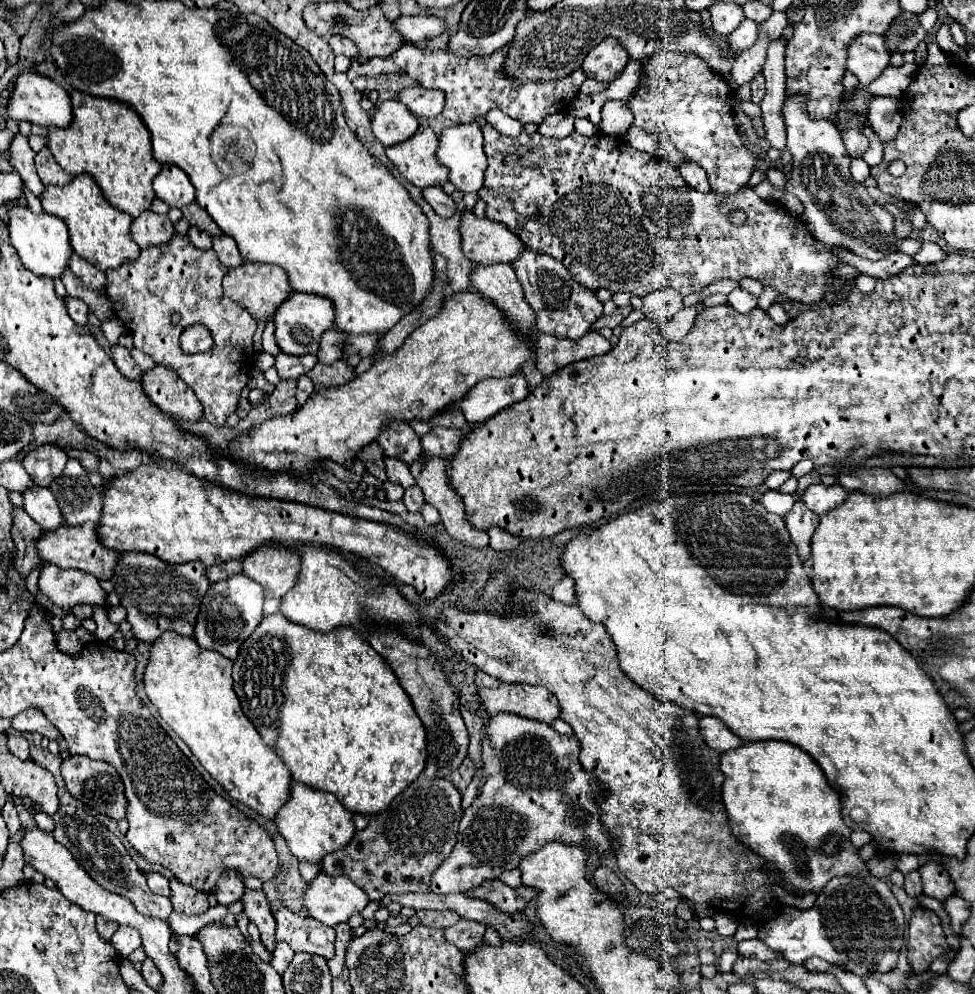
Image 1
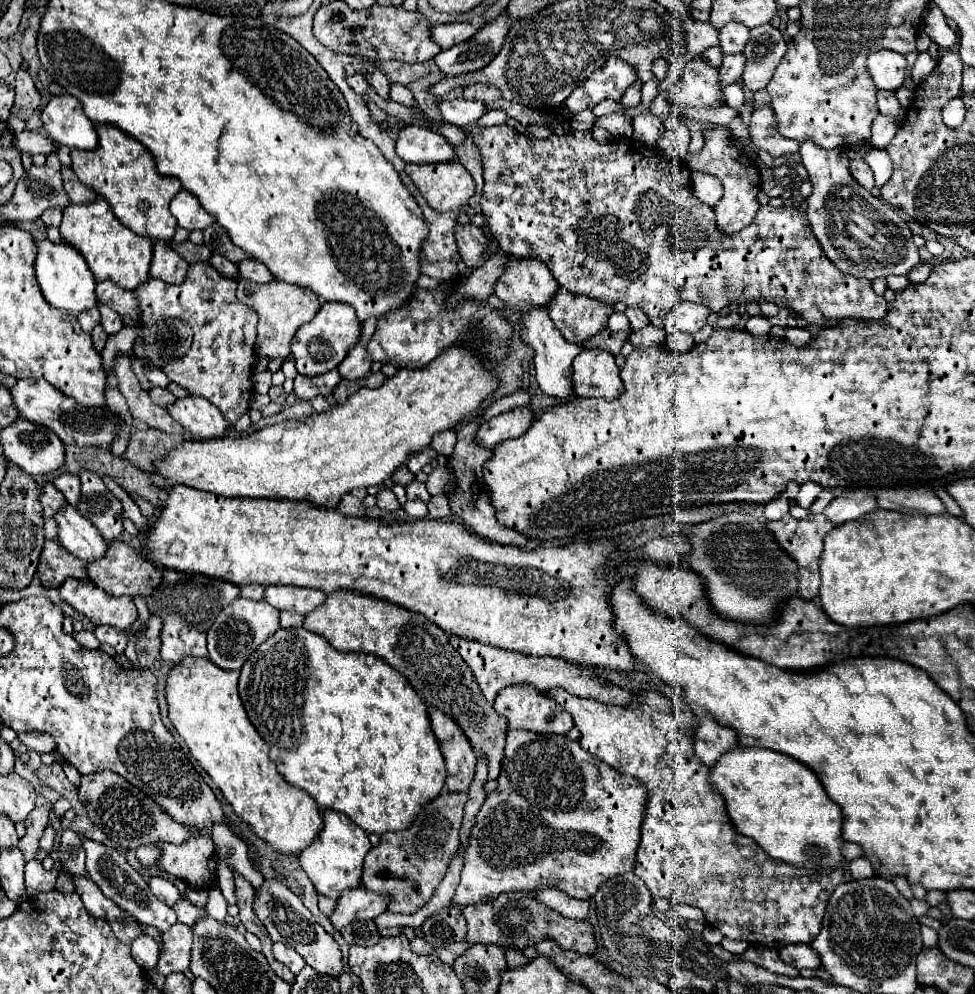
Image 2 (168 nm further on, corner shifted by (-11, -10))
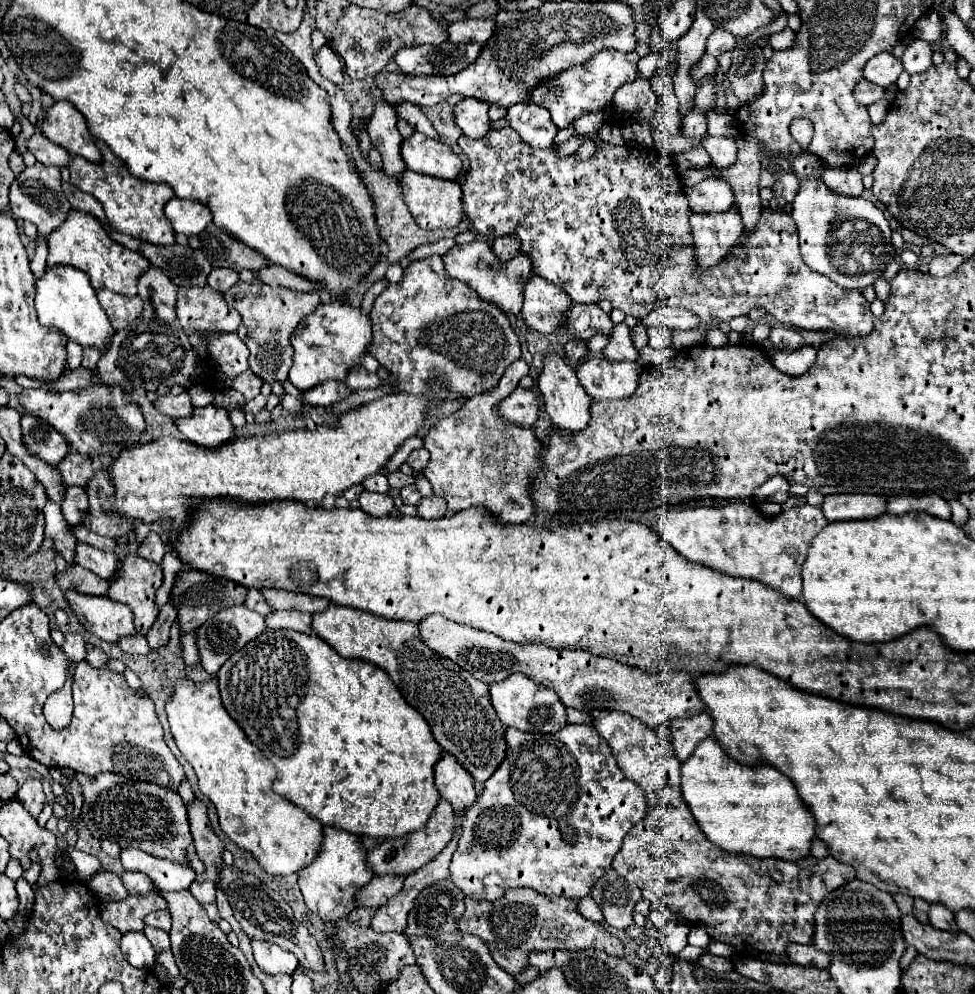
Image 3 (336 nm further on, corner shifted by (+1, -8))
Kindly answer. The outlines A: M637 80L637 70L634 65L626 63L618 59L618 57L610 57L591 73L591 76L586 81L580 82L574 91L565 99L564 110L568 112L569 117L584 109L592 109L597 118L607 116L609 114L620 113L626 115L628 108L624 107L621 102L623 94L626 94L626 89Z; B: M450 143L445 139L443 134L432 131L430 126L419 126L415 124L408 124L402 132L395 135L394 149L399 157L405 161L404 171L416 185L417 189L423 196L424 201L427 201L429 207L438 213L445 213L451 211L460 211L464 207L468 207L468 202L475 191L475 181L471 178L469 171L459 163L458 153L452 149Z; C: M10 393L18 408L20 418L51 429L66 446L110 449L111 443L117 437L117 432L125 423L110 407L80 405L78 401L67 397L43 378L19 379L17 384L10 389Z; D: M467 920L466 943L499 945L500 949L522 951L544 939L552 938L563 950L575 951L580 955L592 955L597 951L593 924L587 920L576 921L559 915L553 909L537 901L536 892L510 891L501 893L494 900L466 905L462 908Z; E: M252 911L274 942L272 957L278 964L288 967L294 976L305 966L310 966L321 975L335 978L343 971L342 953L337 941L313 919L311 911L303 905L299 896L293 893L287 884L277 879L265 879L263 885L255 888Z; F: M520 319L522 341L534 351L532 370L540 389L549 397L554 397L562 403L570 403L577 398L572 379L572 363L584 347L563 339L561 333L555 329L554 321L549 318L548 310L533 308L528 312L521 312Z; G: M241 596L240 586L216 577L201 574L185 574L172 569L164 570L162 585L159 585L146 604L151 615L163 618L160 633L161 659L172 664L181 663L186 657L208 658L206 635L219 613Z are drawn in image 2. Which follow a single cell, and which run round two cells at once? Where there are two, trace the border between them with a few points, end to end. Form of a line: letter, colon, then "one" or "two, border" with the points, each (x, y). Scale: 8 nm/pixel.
A: two, border (619, 102), (609, 99), (601, 100), (592, 109)
B: two, border (457, 160), (441, 163), (405, 164)
C: one
D: one
E: two, border (274, 943), (282, 942), (290, 946), (304, 960), (306, 965)
F: one
G: one

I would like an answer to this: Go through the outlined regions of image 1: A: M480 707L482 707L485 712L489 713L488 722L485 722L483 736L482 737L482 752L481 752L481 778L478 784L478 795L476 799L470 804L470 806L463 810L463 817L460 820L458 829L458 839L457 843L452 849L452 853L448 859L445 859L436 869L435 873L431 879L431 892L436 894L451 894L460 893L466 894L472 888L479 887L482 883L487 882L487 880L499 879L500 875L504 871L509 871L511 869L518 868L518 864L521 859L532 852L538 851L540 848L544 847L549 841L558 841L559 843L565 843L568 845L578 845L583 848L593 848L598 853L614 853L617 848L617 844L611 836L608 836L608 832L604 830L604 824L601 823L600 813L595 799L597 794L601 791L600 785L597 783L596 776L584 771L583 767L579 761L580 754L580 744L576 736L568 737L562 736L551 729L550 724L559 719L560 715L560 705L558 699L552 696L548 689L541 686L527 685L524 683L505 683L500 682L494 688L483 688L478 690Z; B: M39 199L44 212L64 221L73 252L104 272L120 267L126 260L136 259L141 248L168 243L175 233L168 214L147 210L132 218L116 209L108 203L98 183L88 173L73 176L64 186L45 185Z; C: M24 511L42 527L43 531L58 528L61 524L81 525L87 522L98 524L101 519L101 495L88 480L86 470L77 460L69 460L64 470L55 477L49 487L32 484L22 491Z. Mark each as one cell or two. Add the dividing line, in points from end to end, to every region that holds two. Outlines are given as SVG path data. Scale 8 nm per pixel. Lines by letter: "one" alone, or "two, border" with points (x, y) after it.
A: two, border (489, 716), (501, 712), (513, 713), (527, 718), (536, 718), (541, 722), (549, 724)
B: two, border (132, 218), (130, 223), (131, 238), (140, 248)
C: two, border (49, 487), (57, 505), (65, 523)

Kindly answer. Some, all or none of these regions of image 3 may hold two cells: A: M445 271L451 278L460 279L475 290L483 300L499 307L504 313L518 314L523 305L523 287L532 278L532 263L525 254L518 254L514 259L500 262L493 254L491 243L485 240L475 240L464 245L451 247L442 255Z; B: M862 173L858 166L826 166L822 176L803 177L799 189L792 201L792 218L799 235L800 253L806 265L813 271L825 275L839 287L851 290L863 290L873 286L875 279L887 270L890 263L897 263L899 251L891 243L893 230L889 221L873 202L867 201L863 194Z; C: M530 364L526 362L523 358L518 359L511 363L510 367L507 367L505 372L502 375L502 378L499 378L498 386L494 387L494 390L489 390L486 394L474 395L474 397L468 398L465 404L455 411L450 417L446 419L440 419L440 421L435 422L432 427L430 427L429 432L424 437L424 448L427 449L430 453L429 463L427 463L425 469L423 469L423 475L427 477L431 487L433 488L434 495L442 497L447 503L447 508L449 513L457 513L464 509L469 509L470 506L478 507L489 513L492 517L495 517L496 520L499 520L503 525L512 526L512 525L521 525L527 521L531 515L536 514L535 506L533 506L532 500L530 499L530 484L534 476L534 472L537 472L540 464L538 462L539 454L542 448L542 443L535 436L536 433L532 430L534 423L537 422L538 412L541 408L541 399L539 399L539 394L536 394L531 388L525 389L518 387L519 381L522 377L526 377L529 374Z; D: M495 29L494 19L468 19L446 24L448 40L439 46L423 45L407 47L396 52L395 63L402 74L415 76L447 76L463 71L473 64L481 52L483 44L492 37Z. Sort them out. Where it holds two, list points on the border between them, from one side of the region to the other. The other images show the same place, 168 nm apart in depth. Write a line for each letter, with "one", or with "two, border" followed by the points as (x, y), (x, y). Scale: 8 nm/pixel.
A: one
B: two, border (822, 176), (822, 180), (836, 193), (860, 196)
C: two, border (517, 385), (495, 407), (495, 412), (509, 422), (521, 427), (531, 428)
D: two, border (448, 40), (455, 43), (476, 41), (482, 44)

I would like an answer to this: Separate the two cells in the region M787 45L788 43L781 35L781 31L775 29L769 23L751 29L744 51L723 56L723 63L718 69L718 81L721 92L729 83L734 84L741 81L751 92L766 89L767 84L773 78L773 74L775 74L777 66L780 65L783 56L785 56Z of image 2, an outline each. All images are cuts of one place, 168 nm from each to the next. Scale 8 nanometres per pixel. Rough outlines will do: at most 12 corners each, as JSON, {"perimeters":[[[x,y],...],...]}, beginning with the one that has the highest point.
{"perimeters":[[[766,23],[750,30],[740,80],[766,89],[787,49]],[[743,52],[723,56],[718,69],[721,92],[741,82]]]}

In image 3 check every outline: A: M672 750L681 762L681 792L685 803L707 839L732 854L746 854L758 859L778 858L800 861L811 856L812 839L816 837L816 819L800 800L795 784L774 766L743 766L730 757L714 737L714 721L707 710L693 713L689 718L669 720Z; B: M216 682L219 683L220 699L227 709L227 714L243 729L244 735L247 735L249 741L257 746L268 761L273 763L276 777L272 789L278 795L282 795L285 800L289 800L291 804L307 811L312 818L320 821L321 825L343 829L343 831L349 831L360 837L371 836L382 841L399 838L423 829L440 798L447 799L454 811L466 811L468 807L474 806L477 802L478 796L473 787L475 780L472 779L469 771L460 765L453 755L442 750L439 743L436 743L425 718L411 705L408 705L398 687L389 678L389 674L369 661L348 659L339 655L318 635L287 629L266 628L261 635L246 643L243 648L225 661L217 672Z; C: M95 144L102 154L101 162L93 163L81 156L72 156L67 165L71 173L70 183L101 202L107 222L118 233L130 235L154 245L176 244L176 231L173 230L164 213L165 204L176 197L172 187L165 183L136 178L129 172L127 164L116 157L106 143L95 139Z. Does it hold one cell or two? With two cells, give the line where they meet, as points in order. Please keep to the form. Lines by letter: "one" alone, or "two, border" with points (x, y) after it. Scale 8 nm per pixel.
A: two, border (712, 735), (707, 736), (681, 764)
B: two, border (442, 750), (433, 766), (433, 784), (440, 797)
C: one

